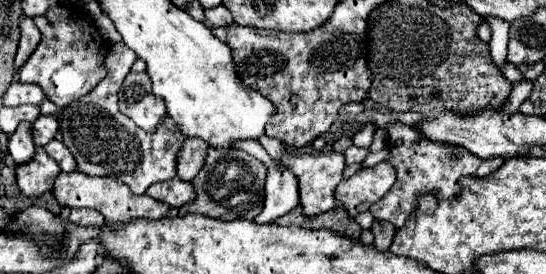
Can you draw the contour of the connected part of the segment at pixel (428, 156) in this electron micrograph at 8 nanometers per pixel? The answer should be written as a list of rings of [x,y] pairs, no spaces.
[[[398,120],[388,124],[386,132],[388,132],[388,152],[390,152],[386,162],[396,168],[396,182],[384,198],[380,198],[376,204],[370,206],[370,212],[374,214],[376,220],[386,220],[394,228],[402,228],[408,220],[414,218],[418,208],[416,196],[432,194],[436,198],[450,200],[460,192],[458,180],[462,176],[488,176],[504,164],[500,156],[496,156],[496,160],[480,160],[478,156],[472,156],[472,152],[468,152],[466,148],[426,140],[414,128]]]

